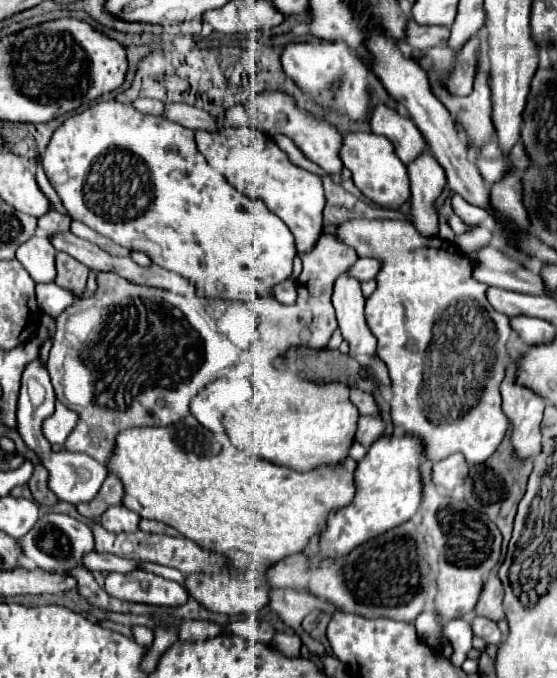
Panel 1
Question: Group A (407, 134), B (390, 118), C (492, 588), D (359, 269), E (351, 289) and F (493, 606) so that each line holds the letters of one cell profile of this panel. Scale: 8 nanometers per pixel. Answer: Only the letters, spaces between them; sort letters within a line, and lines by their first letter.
A B
C F
D
E

